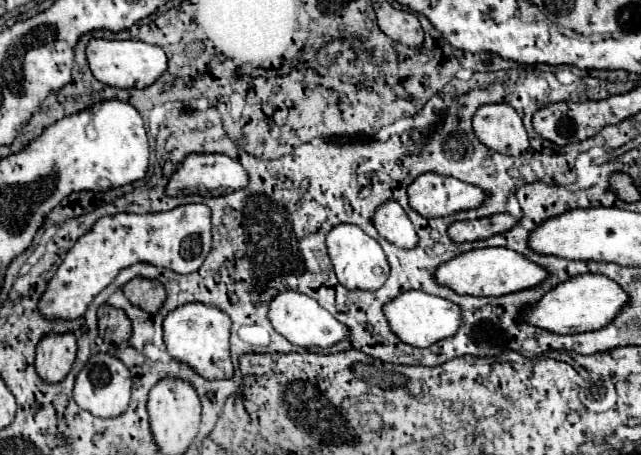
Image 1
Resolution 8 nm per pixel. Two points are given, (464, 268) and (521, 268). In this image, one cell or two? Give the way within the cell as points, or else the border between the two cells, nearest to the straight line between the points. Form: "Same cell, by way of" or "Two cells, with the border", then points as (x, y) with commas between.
Same cell, by way of (492, 266)

